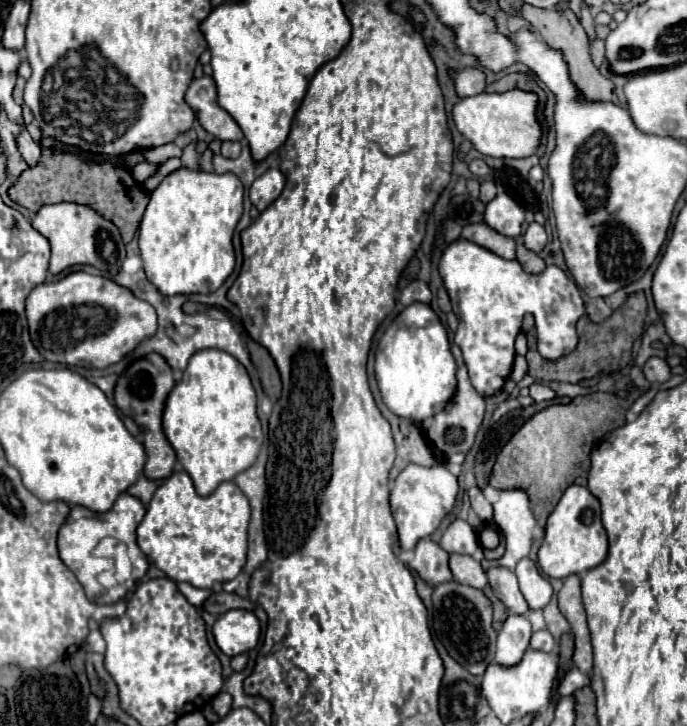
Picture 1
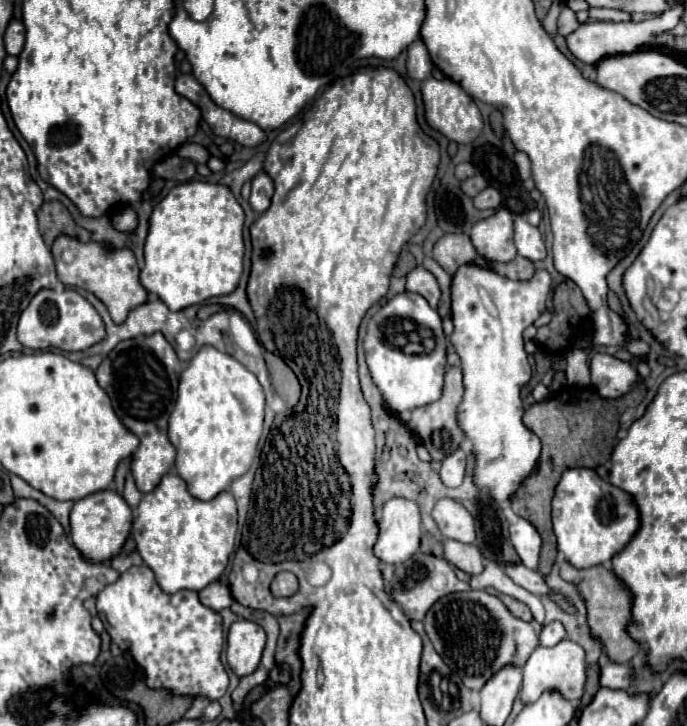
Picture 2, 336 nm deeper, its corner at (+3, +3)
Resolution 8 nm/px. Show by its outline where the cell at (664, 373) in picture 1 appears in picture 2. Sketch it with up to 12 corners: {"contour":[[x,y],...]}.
{"contour":[[609,354],[591,358],[591,384],[603,398],[627,394],[637,370]]}

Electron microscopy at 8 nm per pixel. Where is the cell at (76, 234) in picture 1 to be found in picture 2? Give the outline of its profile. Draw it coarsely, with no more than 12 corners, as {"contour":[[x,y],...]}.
{"contour":[[59,236],[57,278],[115,324],[147,302],[131,250]]}

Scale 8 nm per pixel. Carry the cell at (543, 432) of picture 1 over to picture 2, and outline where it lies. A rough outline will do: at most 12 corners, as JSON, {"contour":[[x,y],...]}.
{"contour":[[595,390],[549,398],[523,422],[541,462],[511,500],[543,538],[539,572],[557,556],[551,500],[561,474],[603,466],[629,396]]}

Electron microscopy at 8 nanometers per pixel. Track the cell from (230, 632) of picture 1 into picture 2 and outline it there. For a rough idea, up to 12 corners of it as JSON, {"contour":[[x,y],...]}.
{"contour":[[249,620],[231,624],[227,662],[239,678],[257,670],[265,630]]}

